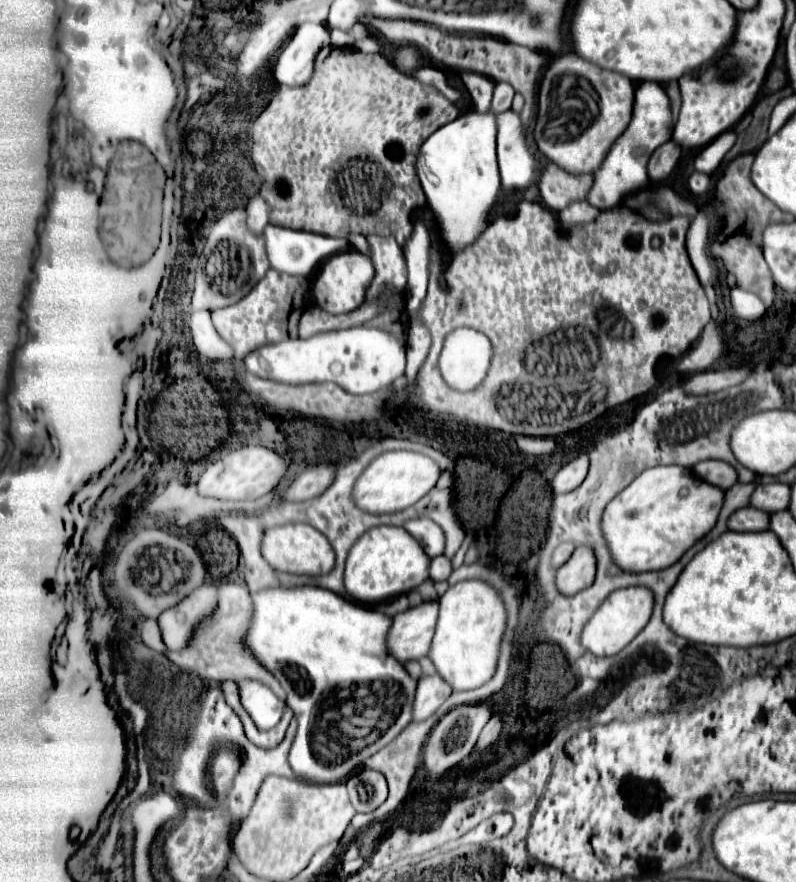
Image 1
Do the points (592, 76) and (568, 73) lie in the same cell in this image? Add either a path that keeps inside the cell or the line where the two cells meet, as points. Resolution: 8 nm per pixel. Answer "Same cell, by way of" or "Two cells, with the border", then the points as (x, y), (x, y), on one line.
Same cell, by way of (578, 68)

